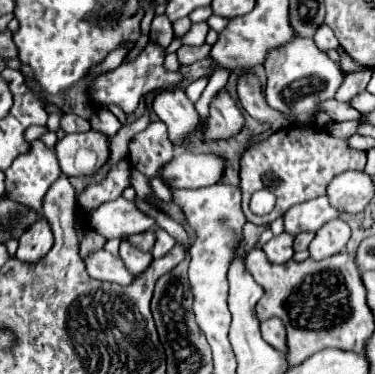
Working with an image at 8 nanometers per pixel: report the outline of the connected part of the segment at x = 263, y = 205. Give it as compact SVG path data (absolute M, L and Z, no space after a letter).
M256 191L250 199L250 211L256 215L268 215L274 209L276 197L268 191Z

